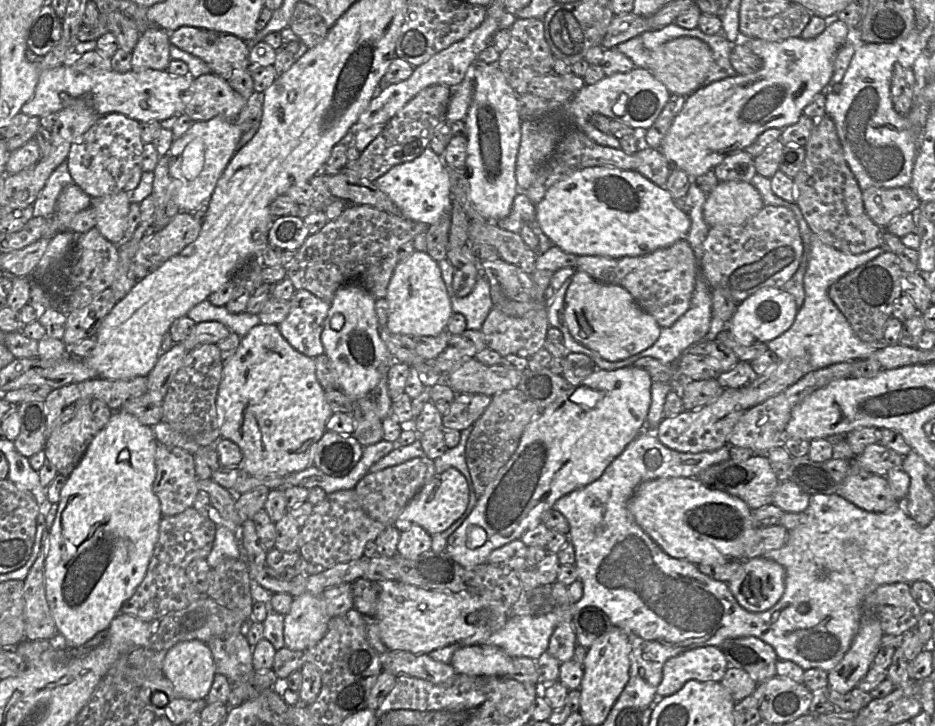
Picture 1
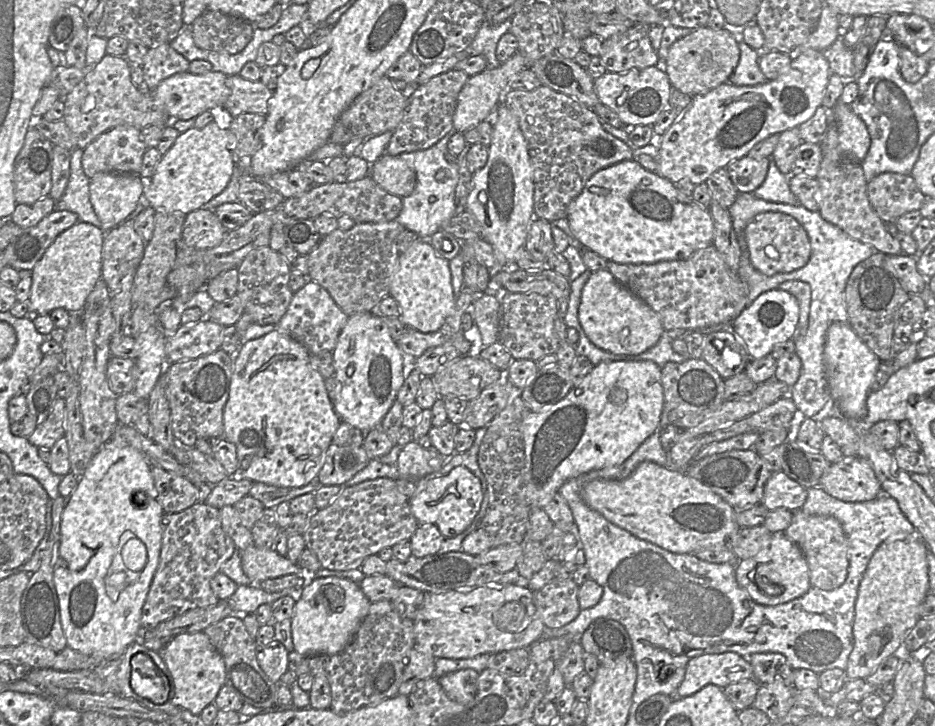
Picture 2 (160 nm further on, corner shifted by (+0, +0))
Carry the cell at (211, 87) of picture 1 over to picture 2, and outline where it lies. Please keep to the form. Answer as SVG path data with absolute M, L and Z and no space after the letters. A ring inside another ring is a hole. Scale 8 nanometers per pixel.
M229 75L226 85L230 89L230 95L221 111L227 113L228 117L235 118L243 113L262 115L268 113L269 100L274 91L260 80L252 82L239 75Z

